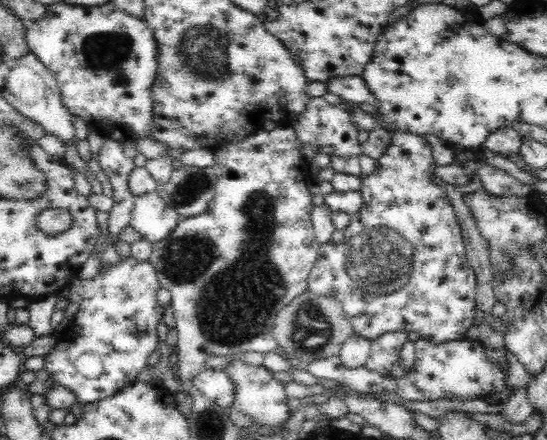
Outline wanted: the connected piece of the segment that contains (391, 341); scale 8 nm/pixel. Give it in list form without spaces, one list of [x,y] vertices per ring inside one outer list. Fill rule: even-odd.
[[[385,332],[371,341],[371,351],[364,366],[368,370],[390,373],[392,364],[398,360],[402,344],[408,341],[407,332]]]

